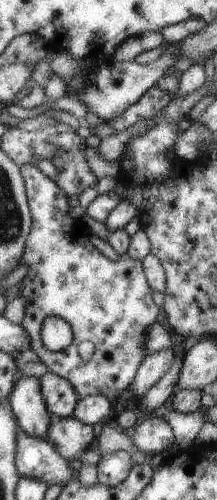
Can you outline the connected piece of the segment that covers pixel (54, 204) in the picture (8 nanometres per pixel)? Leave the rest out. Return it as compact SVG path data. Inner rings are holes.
M24 164L21 167L24 178L27 202L31 211L31 232L24 248L24 254L20 258L21 264L26 264L30 270L22 280L22 289L19 296L24 296L26 314L22 320L22 328L30 336L30 346L40 360L48 366L49 372L66 378L74 386L78 397L102 394L108 399L120 396L127 391L134 380L142 358L147 352L144 350L144 338L146 330L157 322L160 307L156 306L152 298L153 291L148 285L146 274L140 259L130 258L126 254L120 260L109 260L90 243L89 230L81 220L68 216L70 206L68 195L54 180L48 178L37 166ZM50 316L62 318L68 322L74 336L72 344L64 350L50 352L42 342L42 326L44 320ZM90 342L94 344L94 350L88 360L80 356L80 344Z

